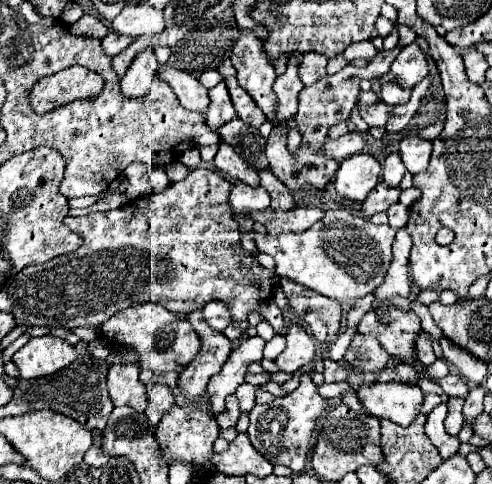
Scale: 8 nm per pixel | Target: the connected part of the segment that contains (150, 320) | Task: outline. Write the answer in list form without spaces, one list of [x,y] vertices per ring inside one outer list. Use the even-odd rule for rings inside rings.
[[[144,302],[138,306],[130,306],[126,310],[120,310],[112,318],[108,318],[100,326],[100,330],[106,340],[134,348],[138,352],[140,366],[152,370],[154,374],[182,370],[194,360],[196,352],[200,350],[200,340],[196,338],[196,332],[188,324],[188,320],[176,318],[170,310],[166,310],[158,302]]]

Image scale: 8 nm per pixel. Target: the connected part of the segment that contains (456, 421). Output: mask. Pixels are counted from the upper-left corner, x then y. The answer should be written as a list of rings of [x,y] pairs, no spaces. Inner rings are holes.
[[[450,398],[448,400],[448,414],[446,414],[446,420],[444,420],[444,428],[450,436],[458,436],[458,432],[462,428],[462,422],[464,422],[462,404],[464,404],[462,398]]]

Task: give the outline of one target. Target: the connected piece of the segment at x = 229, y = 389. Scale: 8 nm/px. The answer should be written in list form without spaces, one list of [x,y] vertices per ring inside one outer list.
[[[244,336],[238,346],[232,350],[230,358],[226,360],[224,368],[212,376],[208,382],[208,394],[212,400],[212,412],[220,412],[224,408],[224,398],[228,394],[234,394],[240,382],[244,382],[246,370],[252,362],[262,360],[262,350],[264,350],[266,340],[260,336]]]

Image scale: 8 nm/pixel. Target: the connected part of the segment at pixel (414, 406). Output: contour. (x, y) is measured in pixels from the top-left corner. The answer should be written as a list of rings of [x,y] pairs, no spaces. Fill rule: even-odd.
[[[398,382],[364,384],[358,390],[358,398],[372,416],[386,418],[402,428],[414,422],[424,404],[424,394],[418,386]]]

